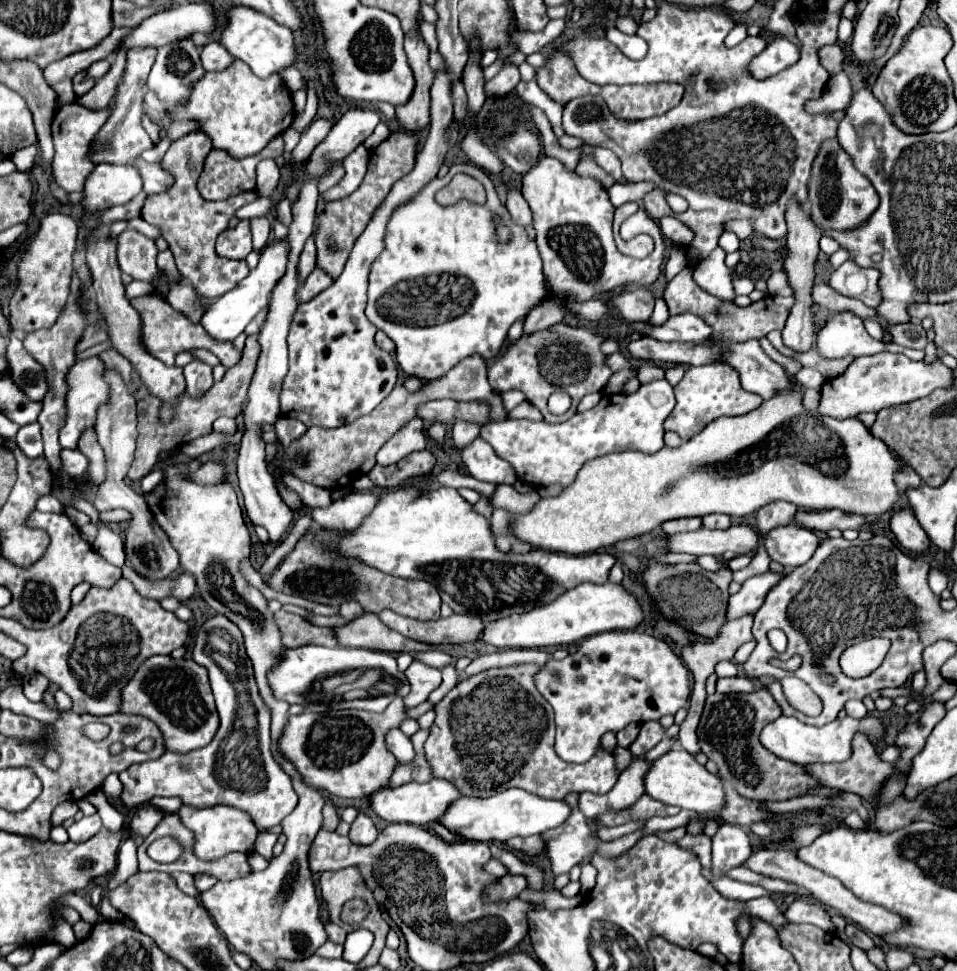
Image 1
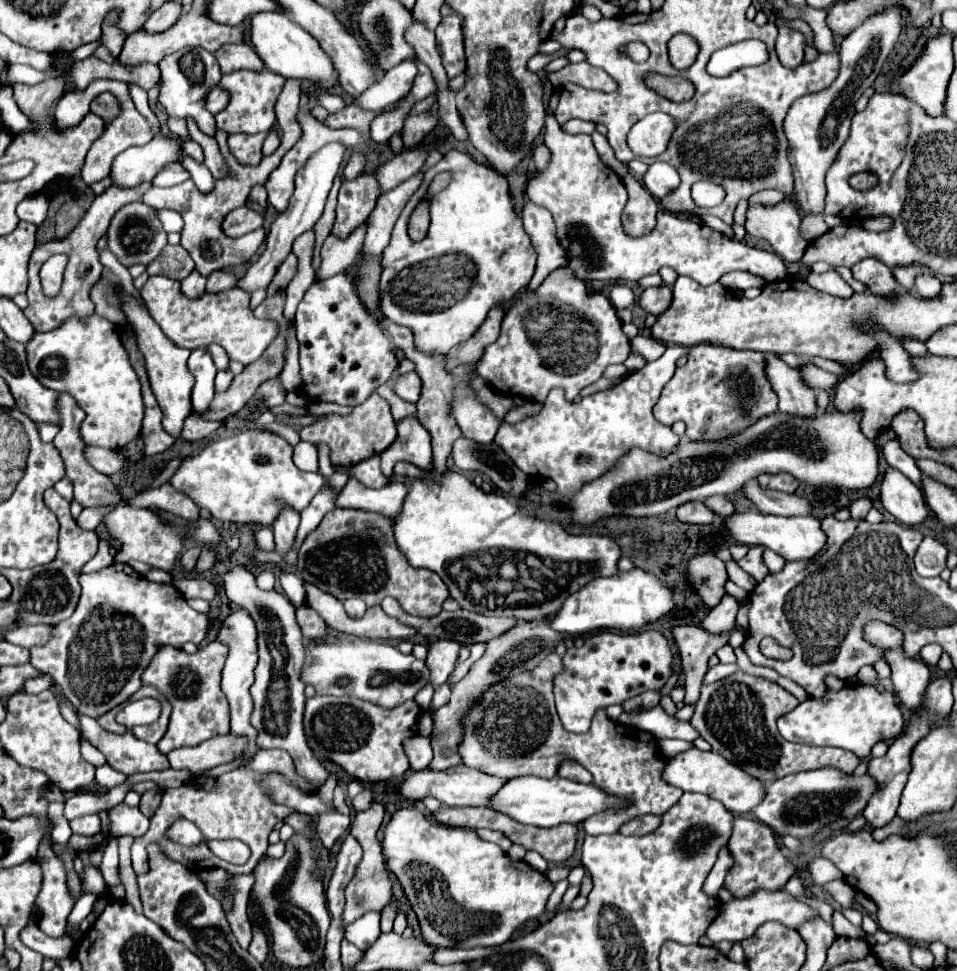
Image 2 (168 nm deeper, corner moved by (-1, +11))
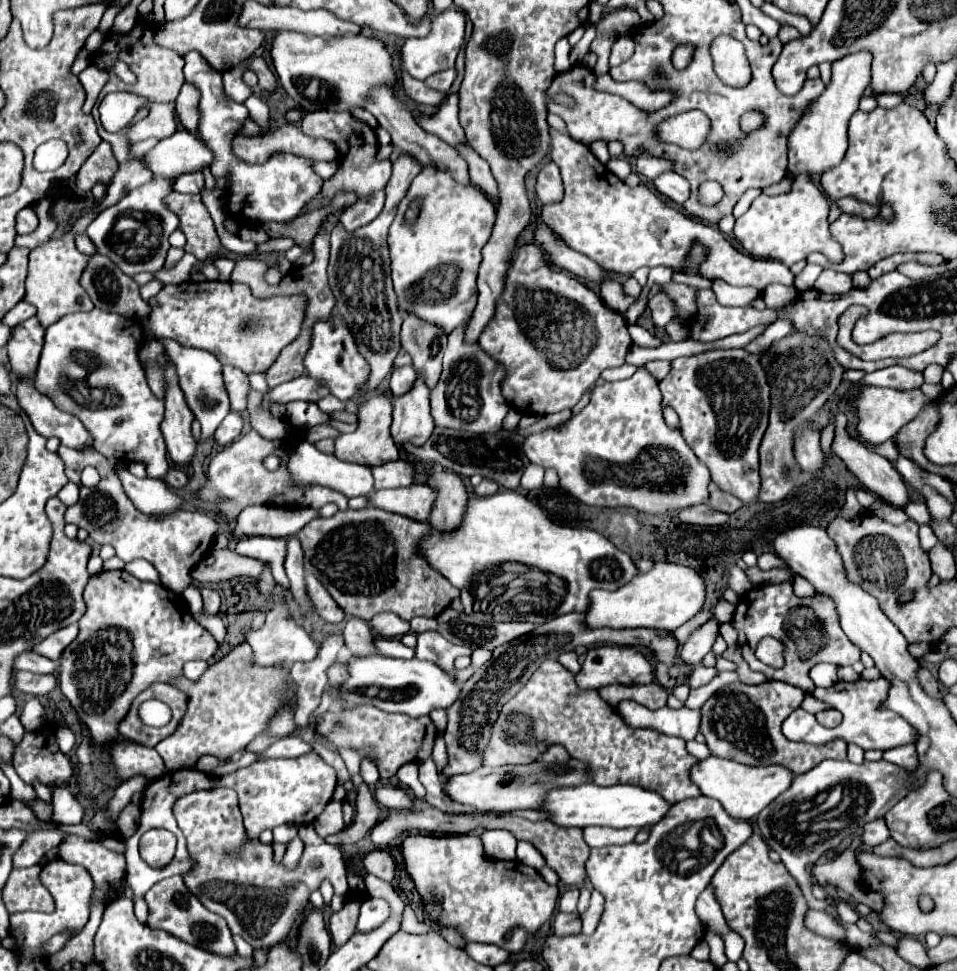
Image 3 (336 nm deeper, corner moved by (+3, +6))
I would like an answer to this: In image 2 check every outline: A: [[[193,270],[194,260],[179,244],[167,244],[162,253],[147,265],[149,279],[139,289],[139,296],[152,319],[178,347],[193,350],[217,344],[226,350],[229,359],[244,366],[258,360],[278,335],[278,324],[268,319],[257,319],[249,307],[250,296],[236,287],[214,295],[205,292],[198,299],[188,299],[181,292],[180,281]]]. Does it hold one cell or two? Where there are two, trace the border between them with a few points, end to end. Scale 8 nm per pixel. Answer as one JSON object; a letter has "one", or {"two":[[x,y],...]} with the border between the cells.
{"A":{"two":[[149,276],[170,276],[179,282]]}}

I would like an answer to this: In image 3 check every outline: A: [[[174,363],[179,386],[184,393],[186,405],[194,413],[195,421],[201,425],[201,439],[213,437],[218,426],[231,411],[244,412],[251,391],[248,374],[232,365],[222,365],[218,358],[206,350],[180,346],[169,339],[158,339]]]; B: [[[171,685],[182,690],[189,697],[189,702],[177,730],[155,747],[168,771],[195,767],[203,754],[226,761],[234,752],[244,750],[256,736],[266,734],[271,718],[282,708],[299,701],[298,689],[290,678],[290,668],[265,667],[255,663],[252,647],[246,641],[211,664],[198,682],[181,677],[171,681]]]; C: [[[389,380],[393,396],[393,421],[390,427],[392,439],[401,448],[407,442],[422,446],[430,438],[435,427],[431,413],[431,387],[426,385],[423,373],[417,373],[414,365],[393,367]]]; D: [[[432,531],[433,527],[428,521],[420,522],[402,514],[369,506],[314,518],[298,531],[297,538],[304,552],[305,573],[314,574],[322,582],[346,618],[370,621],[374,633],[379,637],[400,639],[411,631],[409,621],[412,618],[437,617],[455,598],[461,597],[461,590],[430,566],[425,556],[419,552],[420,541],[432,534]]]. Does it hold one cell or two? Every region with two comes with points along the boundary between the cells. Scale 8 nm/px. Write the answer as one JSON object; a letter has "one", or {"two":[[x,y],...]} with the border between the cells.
{"A":{"two":[[223,365],[222,376],[231,410]]},"B":"one","C":{"two":[[417,373],[410,388],[404,393],[393,397]]},"D":{"two":[[371,621],[380,612],[392,612],[408,621]]}}

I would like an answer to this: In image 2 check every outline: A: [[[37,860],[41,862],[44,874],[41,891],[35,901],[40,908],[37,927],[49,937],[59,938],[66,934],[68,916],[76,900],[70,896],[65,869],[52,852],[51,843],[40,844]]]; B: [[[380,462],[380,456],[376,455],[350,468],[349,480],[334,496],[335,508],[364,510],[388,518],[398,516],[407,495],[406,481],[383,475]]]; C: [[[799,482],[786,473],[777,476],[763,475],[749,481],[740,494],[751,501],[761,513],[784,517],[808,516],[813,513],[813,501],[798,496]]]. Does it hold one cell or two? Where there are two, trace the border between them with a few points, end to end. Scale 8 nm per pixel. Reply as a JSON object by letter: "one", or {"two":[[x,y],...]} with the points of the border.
{"A":"one","B":{"two":[[350,478],[371,487],[382,486],[392,479]]},"C":{"two":[[757,480],[757,484],[761,488],[795,493]]}}

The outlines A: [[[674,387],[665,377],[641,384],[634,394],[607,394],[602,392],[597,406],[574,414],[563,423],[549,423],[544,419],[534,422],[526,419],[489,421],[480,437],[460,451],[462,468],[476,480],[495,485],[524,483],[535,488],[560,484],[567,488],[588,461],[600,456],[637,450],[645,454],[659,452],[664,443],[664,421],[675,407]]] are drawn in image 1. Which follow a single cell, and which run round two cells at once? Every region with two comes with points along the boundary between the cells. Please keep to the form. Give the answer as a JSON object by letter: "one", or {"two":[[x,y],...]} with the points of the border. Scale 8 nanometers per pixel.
{"A":{"two":[[479,438],[484,439],[507,462],[518,481]]}}

